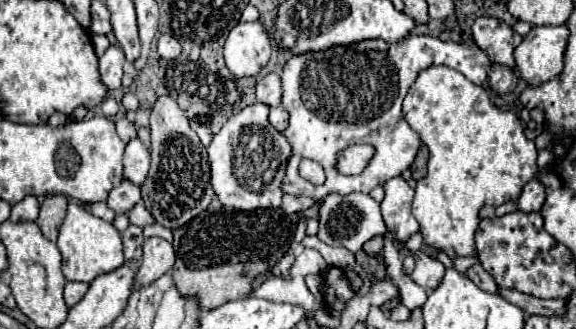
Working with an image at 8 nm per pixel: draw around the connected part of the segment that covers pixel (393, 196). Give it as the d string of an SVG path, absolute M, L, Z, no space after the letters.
M401 176L385 182L385 198L380 203L381 212L387 228L399 242L407 242L411 234L419 232L419 222L411 214L413 194L415 192Z

